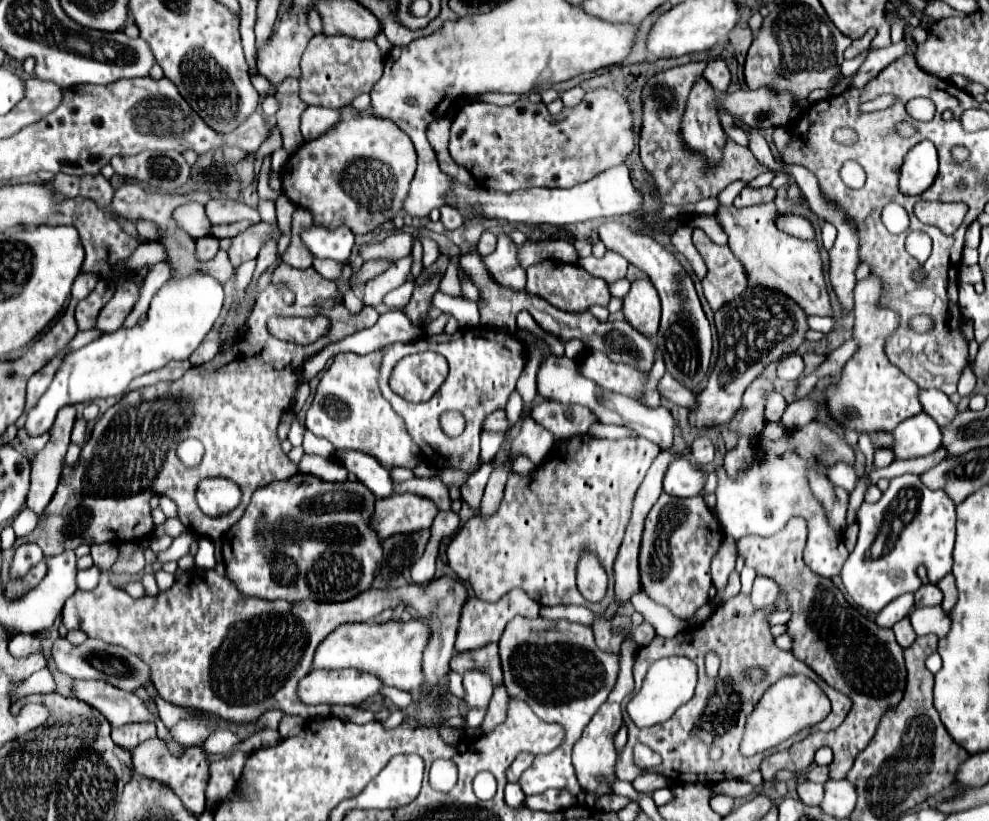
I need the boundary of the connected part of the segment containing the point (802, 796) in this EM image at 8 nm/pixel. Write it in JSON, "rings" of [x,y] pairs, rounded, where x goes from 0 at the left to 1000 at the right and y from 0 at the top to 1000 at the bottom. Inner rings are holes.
{"rings":[[[808,954],[806,956],[808,976],[814,981],[828,981],[832,971],[832,956],[830,954]]]}

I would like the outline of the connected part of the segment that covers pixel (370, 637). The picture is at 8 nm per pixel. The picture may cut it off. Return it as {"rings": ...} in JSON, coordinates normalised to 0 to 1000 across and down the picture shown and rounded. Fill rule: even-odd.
{"rings":[[[420,754],[420,756],[393,756],[387,761],[381,759],[349,759],[343,761],[339,769],[333,771],[319,790],[316,815],[349,815],[357,812],[367,820],[379,822],[387,834],[401,837],[405,842],[426,839],[428,834],[428,817],[426,803],[428,790],[432,786],[434,764]]]}

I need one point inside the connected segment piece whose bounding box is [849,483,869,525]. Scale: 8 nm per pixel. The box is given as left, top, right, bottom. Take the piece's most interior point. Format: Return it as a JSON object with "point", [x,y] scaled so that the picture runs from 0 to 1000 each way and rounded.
{"point":[868,603]}

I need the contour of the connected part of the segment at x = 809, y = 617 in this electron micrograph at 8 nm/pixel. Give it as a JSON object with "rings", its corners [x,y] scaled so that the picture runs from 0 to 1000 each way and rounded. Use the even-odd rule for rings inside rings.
{"rings":[[[802,632],[794,644],[780,654],[749,654],[745,659],[745,674],[753,681],[755,691],[765,695],[765,700],[782,705],[788,715],[788,725],[796,732],[800,742],[800,754],[796,756],[796,773],[802,778],[800,795],[818,810],[838,837],[846,837],[846,842],[858,847],[862,859],[846,888],[838,893],[824,890],[812,903],[802,905],[796,915],[774,922],[767,939],[776,954],[784,954],[786,939],[816,939],[816,932],[822,929],[822,917],[828,912],[828,905],[842,912],[844,924],[840,929],[840,949],[852,949],[867,917],[883,900],[883,890],[887,890],[887,876],[891,868],[907,859],[915,842],[913,790],[905,781],[903,769],[887,766],[885,759],[877,756],[867,742],[858,739],[856,730],[840,705],[822,698],[812,686],[810,676],[814,654],[814,635]]]}

